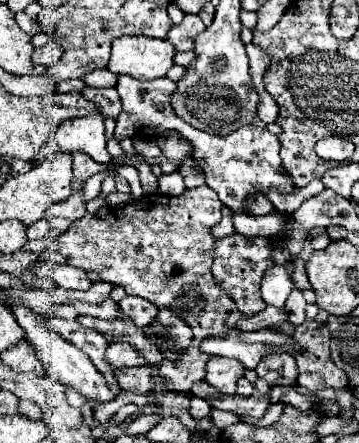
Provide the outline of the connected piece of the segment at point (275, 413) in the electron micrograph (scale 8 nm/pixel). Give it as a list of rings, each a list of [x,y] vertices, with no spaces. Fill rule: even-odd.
[[[278,402],[276,404],[273,404],[269,407],[269,409],[266,411],[264,416],[261,418],[250,418],[250,417],[242,417],[240,416],[240,419],[242,421],[256,426],[269,426],[276,421],[278,421],[280,415],[282,414],[284,405],[282,403]]]

